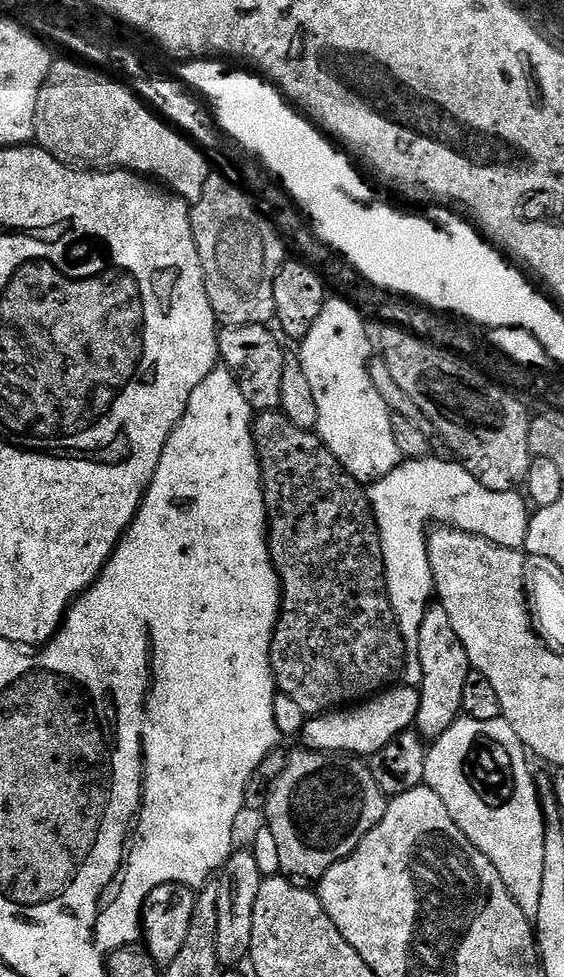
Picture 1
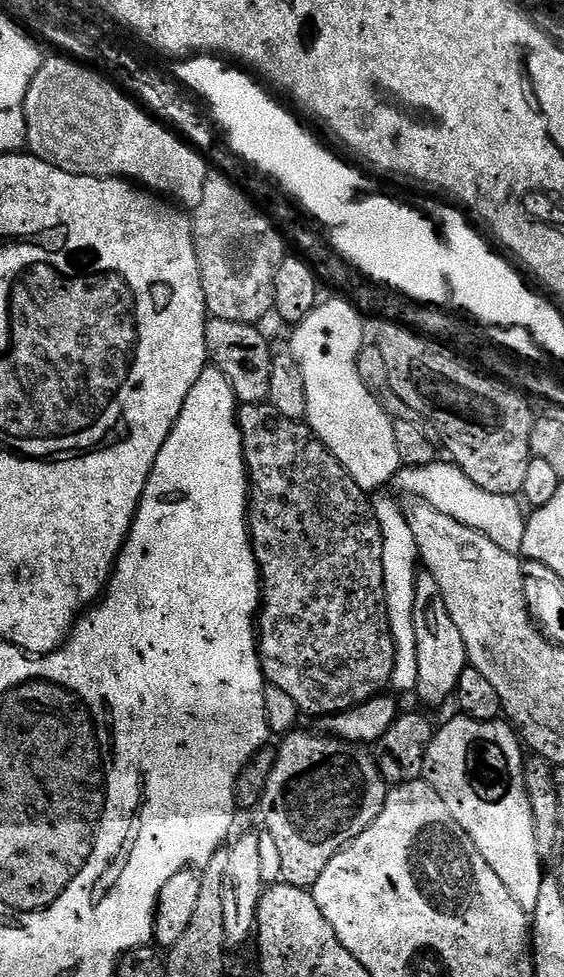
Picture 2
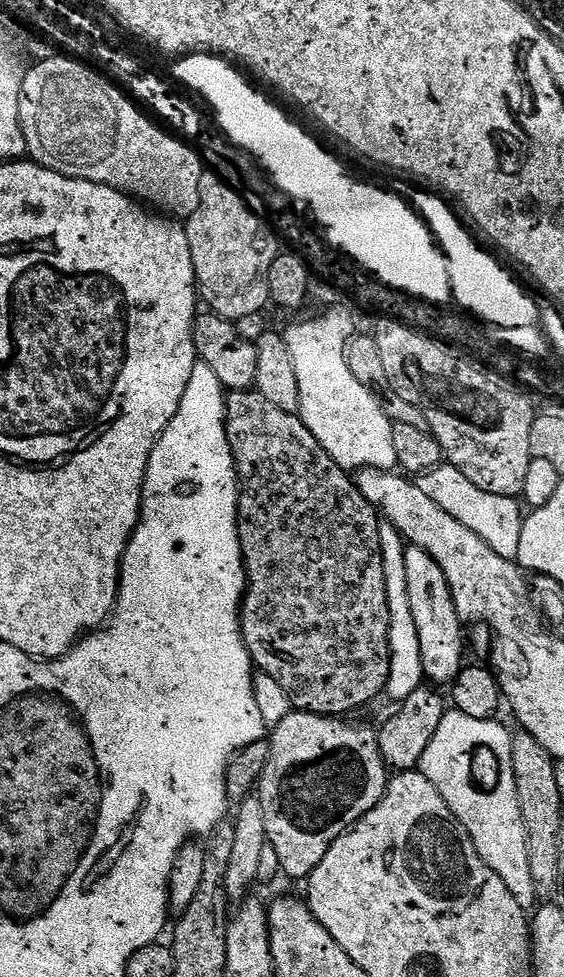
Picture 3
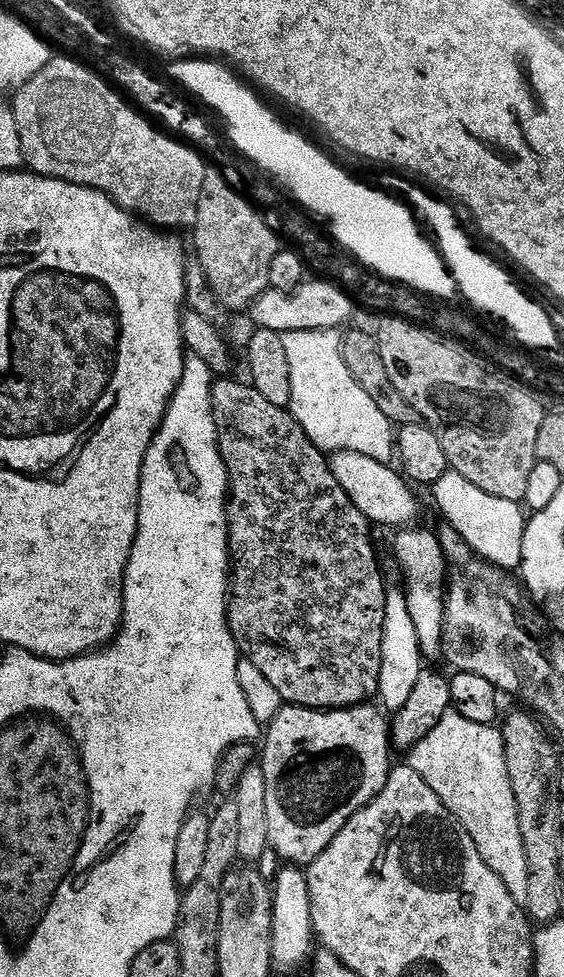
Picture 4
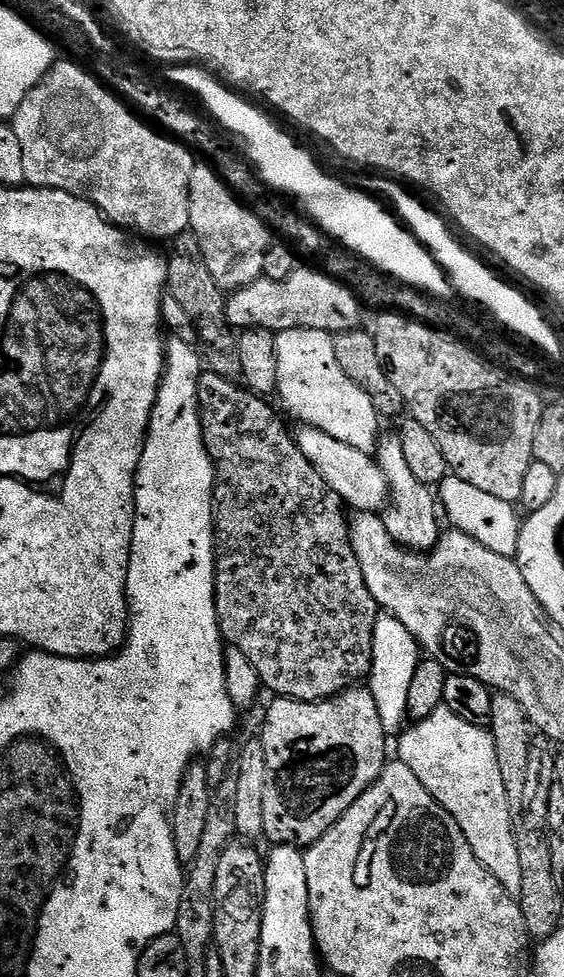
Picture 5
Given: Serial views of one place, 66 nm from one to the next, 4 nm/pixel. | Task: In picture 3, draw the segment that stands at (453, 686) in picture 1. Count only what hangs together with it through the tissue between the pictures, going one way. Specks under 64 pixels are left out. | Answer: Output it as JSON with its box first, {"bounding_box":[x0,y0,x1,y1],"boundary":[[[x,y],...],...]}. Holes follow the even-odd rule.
{"bounding_box":[404,546,465,686],"boundary":[[[411,546],[404,549],[406,562],[406,598],[410,598],[410,614],[414,614],[414,627],[418,629],[418,647],[422,650],[422,670],[425,681],[432,686],[451,686],[458,678],[461,668],[465,667],[464,660],[464,632],[458,610],[454,606],[454,598],[450,594],[450,584],[442,574],[438,562],[426,550]]]}

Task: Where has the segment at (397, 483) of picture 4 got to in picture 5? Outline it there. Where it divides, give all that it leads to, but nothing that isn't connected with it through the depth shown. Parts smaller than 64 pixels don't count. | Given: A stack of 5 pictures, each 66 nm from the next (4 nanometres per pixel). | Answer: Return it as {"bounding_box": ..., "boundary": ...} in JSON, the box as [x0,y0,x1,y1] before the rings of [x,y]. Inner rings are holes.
{"bounding_box":[294,426,390,513],"boundary":[[[300,426],[297,429],[294,432],[296,445],[349,509],[379,513],[389,503],[390,489],[386,474],[369,453],[354,446],[346,446],[346,442],[338,442],[338,438],[330,438],[330,434],[317,428]]]}

